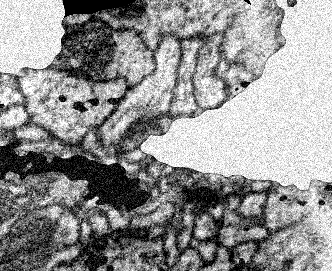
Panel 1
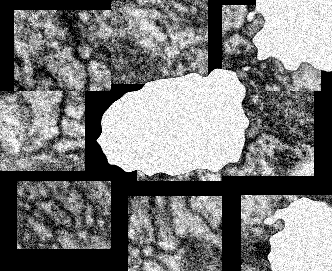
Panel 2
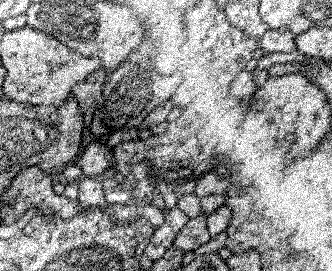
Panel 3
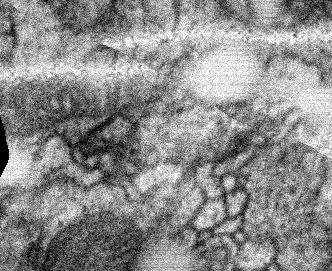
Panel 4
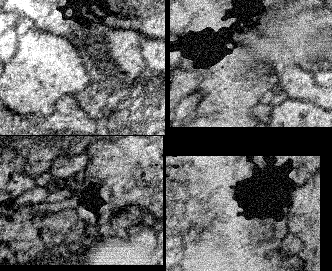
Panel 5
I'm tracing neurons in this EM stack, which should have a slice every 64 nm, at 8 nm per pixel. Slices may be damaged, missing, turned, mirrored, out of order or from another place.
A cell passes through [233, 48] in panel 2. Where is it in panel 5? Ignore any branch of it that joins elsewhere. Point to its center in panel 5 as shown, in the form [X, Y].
[326, 79]

